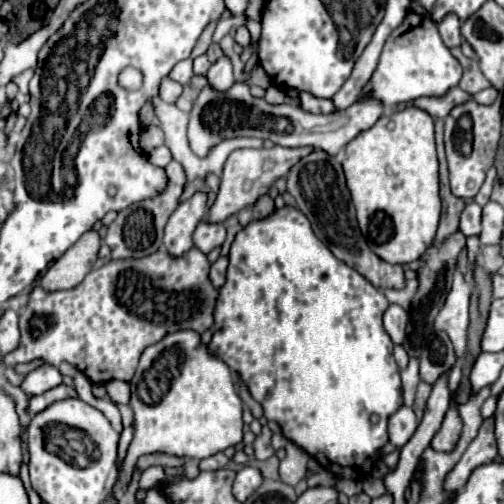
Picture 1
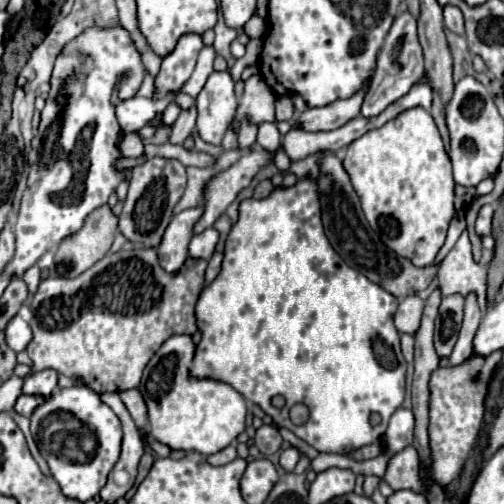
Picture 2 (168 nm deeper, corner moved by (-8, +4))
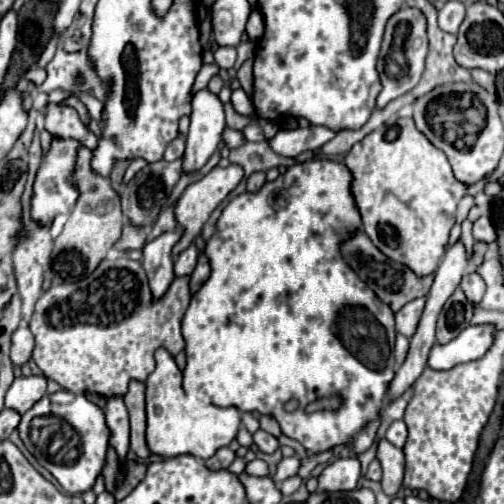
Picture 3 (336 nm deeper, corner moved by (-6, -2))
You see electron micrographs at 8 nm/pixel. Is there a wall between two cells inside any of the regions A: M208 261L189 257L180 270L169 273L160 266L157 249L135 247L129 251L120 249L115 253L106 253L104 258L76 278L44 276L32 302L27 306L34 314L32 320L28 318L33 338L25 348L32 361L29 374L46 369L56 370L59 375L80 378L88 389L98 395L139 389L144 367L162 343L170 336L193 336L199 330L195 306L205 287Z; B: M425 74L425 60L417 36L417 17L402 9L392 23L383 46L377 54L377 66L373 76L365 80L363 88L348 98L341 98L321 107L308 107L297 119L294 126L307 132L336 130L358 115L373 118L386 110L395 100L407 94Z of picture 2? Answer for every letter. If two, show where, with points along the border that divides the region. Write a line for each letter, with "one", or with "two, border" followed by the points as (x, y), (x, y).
A: one
B: two, border (370, 78), (370, 84), (362, 100), (359, 114)

